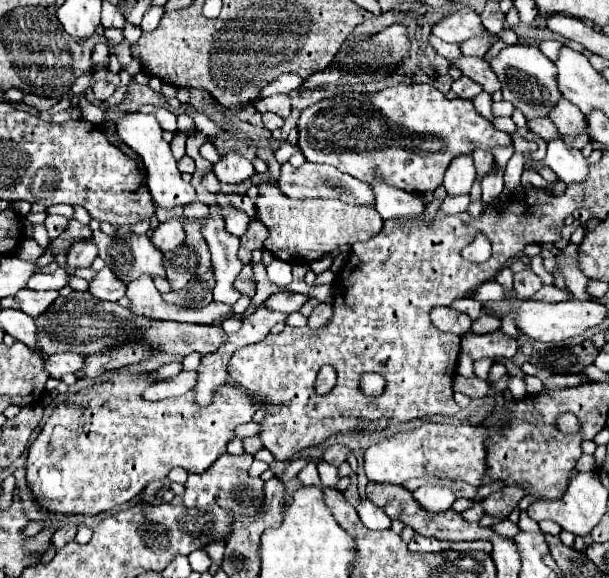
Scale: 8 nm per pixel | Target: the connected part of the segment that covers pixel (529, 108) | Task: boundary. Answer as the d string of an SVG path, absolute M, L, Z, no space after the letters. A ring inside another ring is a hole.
M523 44L509 46L501 50L493 60L491 68L497 74L501 82L513 84L513 88L519 92L519 110L523 110L525 118L535 118L535 116L547 116L547 108L559 100L561 92L557 90L555 84L555 64L541 54L539 48L529 48ZM519 84L519 86L517 86Z

